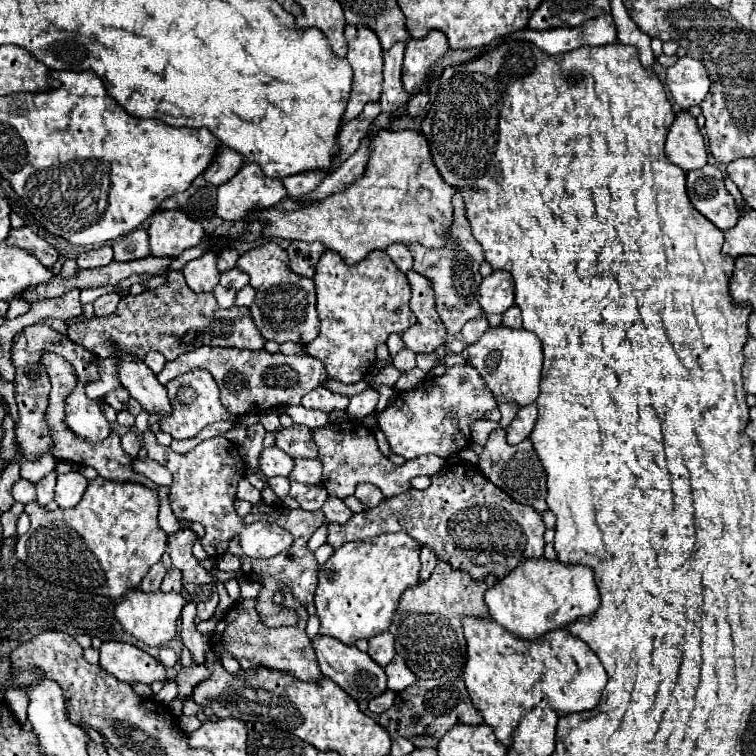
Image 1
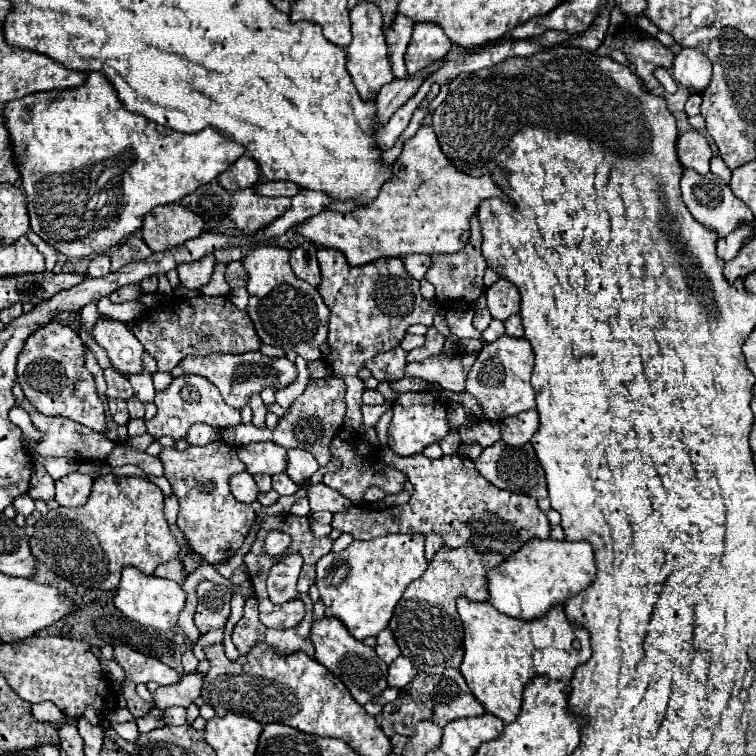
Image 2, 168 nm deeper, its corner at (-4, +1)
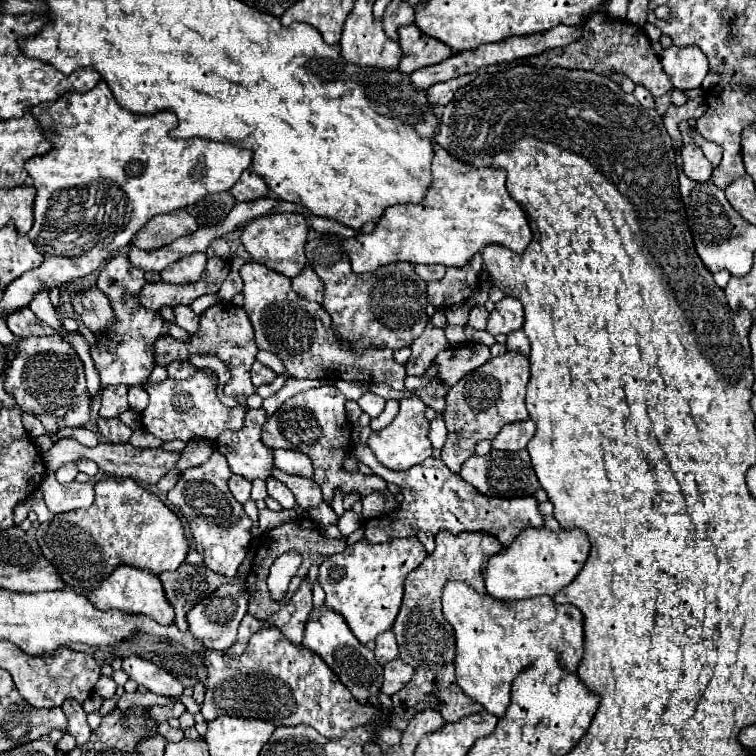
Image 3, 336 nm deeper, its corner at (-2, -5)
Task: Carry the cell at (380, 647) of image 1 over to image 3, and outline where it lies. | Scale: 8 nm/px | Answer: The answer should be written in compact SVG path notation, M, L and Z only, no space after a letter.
M391 630L377 636L375 658L379 664L387 664L387 662L397 658L397 642L395 642L395 634Z

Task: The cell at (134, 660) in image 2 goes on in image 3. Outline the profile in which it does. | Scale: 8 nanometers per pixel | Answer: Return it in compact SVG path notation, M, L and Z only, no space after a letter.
M139 656L123 658L123 670L127 672L131 680L135 680L137 684L143 684L147 690L155 694L161 694L161 696L181 696L183 694L183 686L177 682L177 678L173 678L165 670L157 668L155 664Z

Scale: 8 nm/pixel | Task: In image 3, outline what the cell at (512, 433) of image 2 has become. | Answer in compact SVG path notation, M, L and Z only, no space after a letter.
M525 420L525 422L511 422L499 430L499 434L493 438L493 448L497 450L507 450L507 452L517 452L527 446L527 442L535 434L535 422Z

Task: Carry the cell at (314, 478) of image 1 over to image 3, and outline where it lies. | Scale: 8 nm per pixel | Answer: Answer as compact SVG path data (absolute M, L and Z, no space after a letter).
M275 450L273 464L275 468L291 476L305 476L305 478L313 476L313 466L311 466L309 456L295 450Z

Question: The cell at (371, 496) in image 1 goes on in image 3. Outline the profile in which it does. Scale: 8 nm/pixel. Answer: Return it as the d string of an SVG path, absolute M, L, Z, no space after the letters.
M373 492L361 498L363 502L363 518L377 518L383 514L383 504L385 504L385 496L381 492Z

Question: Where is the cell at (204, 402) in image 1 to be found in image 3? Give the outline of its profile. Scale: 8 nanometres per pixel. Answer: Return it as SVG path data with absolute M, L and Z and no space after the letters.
M197 372L193 378L187 380L167 378L159 384L147 384L145 390L149 394L149 404L141 414L141 422L147 432L161 438L163 442L167 440L189 442L191 438L215 440L225 430L243 428L245 406L227 408L225 404L221 404L215 394L215 382L205 372Z

